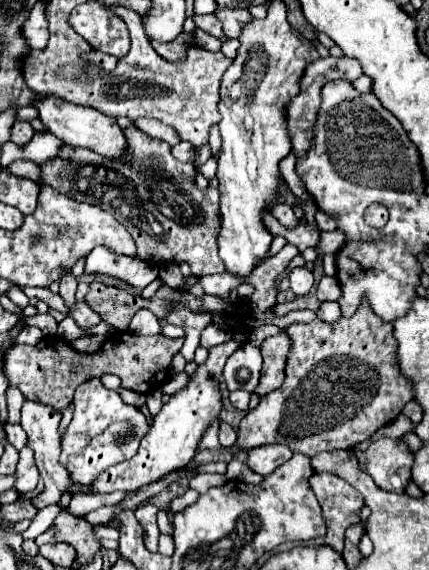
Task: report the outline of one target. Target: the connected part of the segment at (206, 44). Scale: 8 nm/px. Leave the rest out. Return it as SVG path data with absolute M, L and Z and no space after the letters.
M200 28L195 29L194 38L197 45L212 52L219 51L223 43L222 39L211 36L203 30L200 30Z

